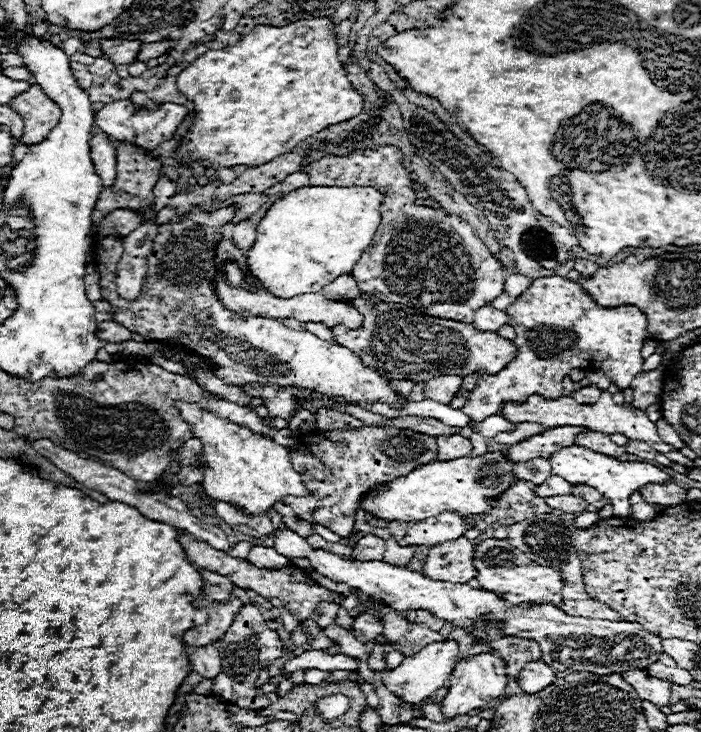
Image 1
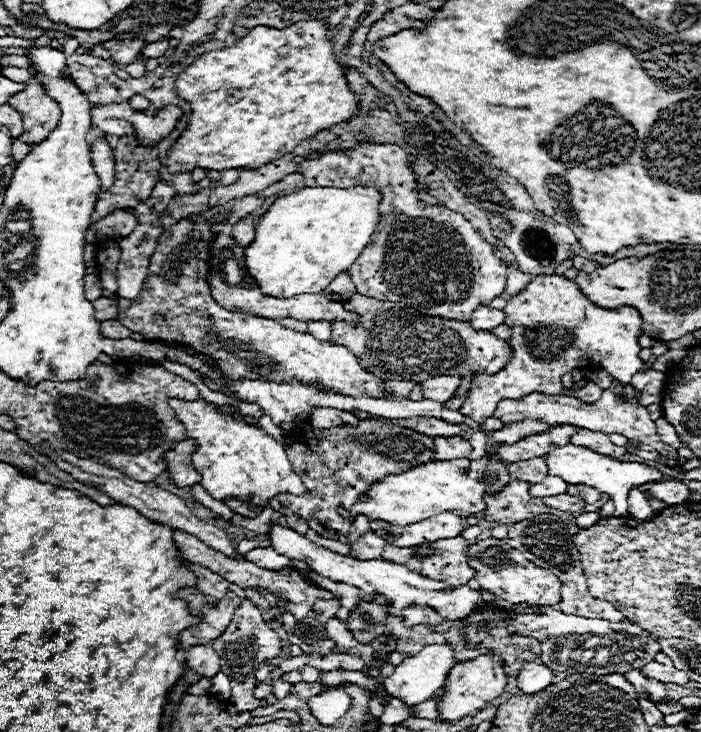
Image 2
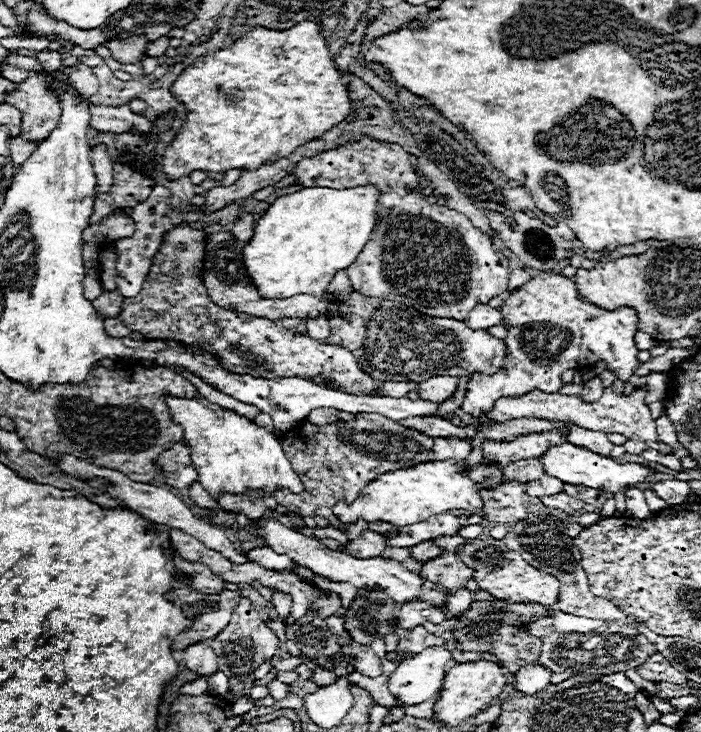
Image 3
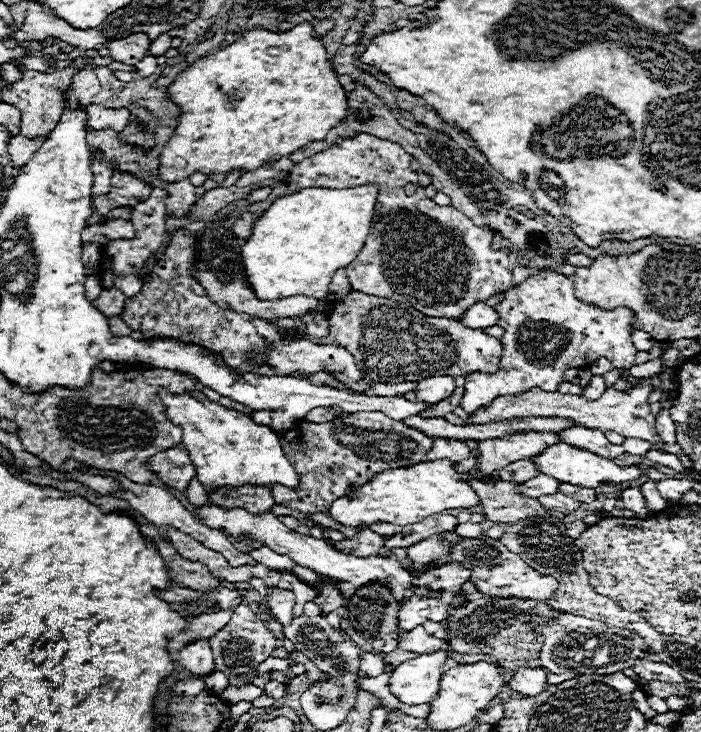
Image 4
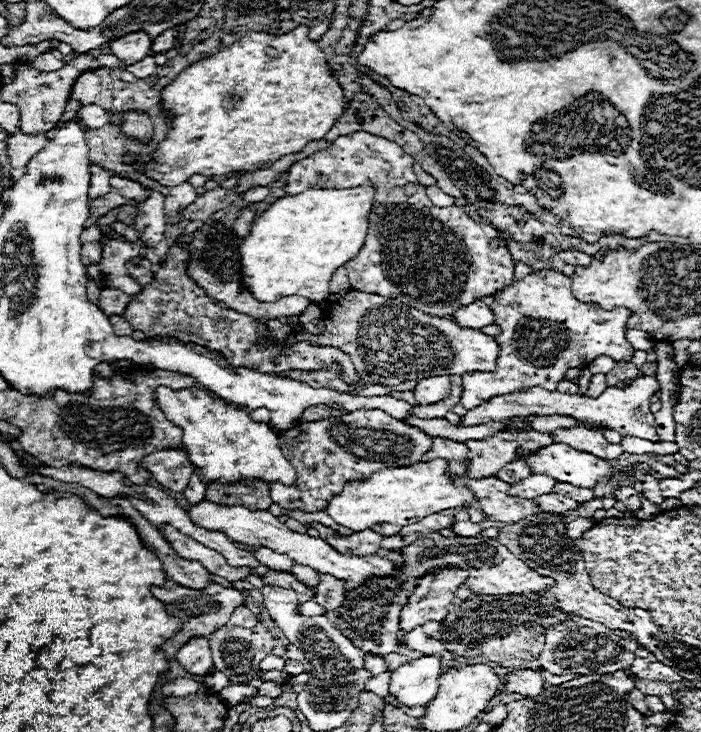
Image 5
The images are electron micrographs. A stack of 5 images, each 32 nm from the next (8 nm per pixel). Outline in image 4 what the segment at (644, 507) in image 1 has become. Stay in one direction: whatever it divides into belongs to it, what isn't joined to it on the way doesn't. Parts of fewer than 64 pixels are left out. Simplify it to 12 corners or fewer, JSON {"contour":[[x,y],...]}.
{"contour":[[624,488],[626,508],[636,518],[648,516],[640,488]]}

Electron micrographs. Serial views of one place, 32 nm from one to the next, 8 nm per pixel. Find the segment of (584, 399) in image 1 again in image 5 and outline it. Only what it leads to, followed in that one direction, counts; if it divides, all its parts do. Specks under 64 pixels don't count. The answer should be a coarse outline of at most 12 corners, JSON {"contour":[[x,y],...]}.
{"contour":[[594,374],[586,390],[588,398],[598,398],[606,388],[606,376]]}

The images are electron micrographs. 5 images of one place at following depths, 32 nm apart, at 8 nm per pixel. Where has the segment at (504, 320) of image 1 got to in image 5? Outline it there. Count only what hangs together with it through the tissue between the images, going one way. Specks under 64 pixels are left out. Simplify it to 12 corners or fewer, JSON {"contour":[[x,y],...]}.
{"contour":[[474,302],[454,314],[454,322],[480,330],[494,324],[494,312]]}

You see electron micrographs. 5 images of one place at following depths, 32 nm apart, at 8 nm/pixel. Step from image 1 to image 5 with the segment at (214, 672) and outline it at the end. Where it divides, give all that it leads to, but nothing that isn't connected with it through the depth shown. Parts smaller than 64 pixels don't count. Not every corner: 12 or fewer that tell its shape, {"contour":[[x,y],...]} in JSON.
{"contour":[[192,638],[176,652],[190,672],[214,670],[206,638]]}

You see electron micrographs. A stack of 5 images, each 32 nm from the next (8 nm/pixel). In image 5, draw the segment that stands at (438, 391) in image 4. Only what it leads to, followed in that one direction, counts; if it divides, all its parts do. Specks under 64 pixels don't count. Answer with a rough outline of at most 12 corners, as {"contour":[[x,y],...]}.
{"contour":[[450,376],[420,380],[412,392],[418,404],[436,404],[452,390]]}

